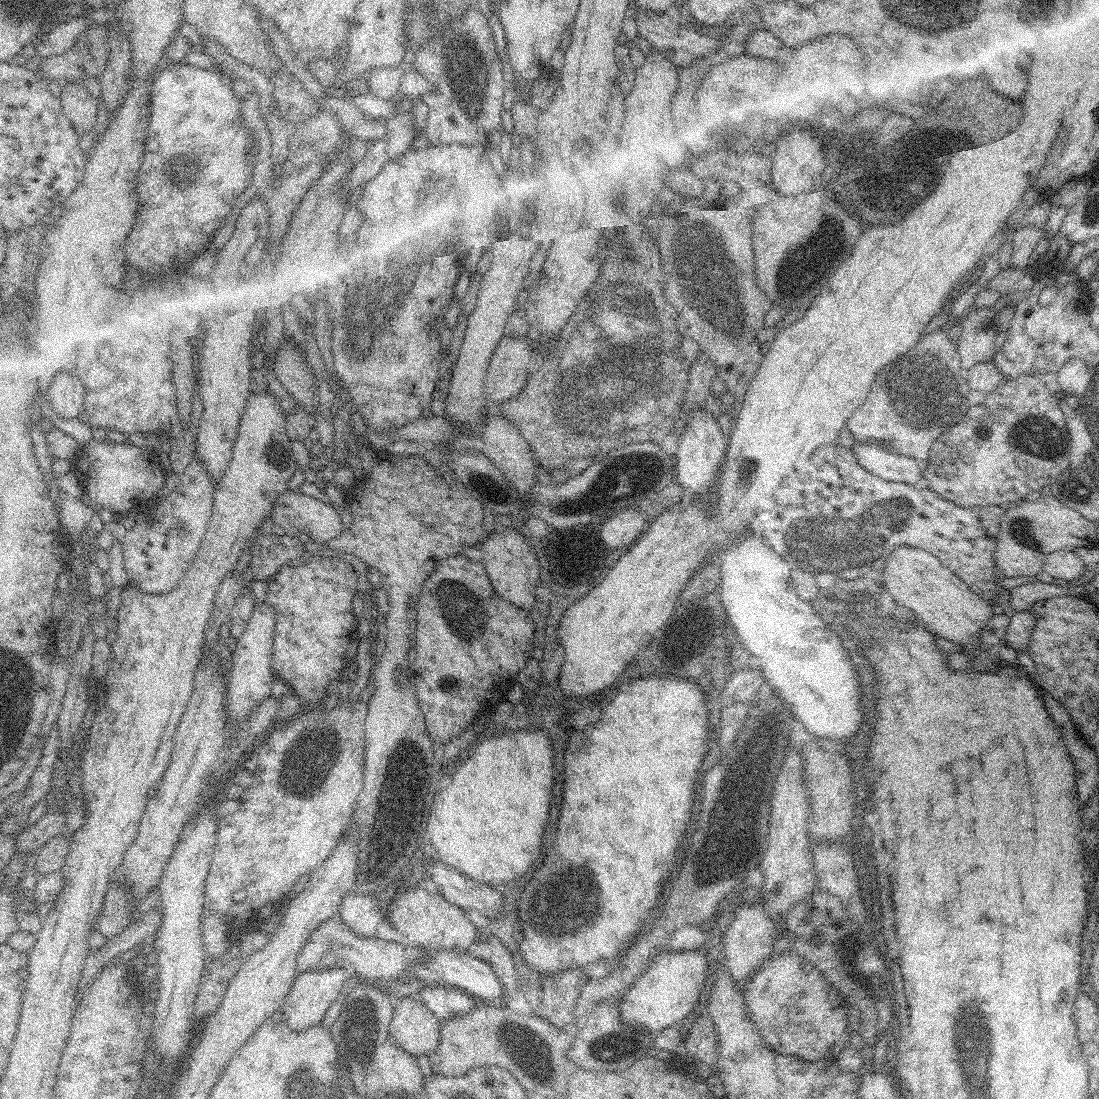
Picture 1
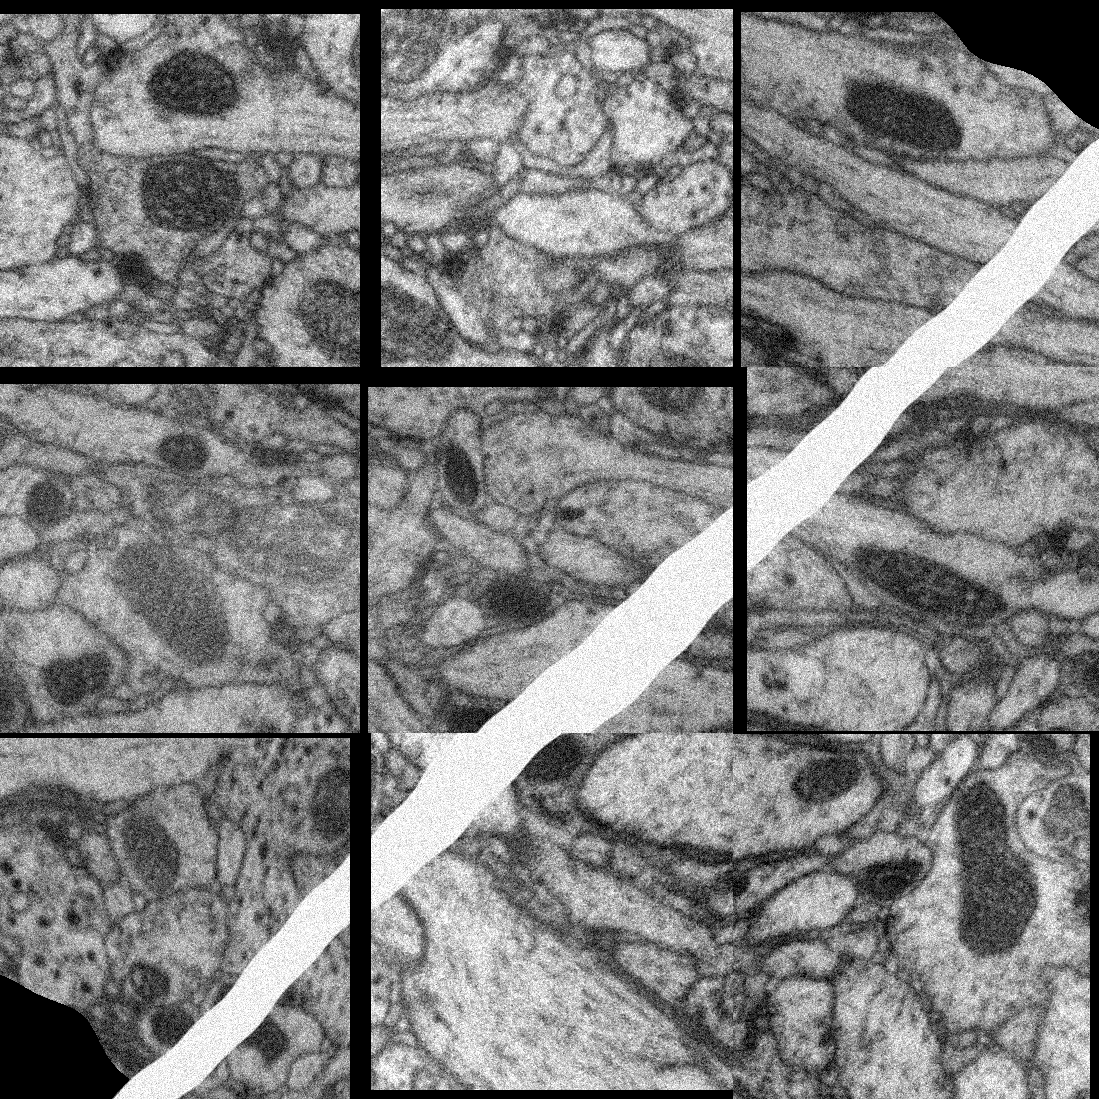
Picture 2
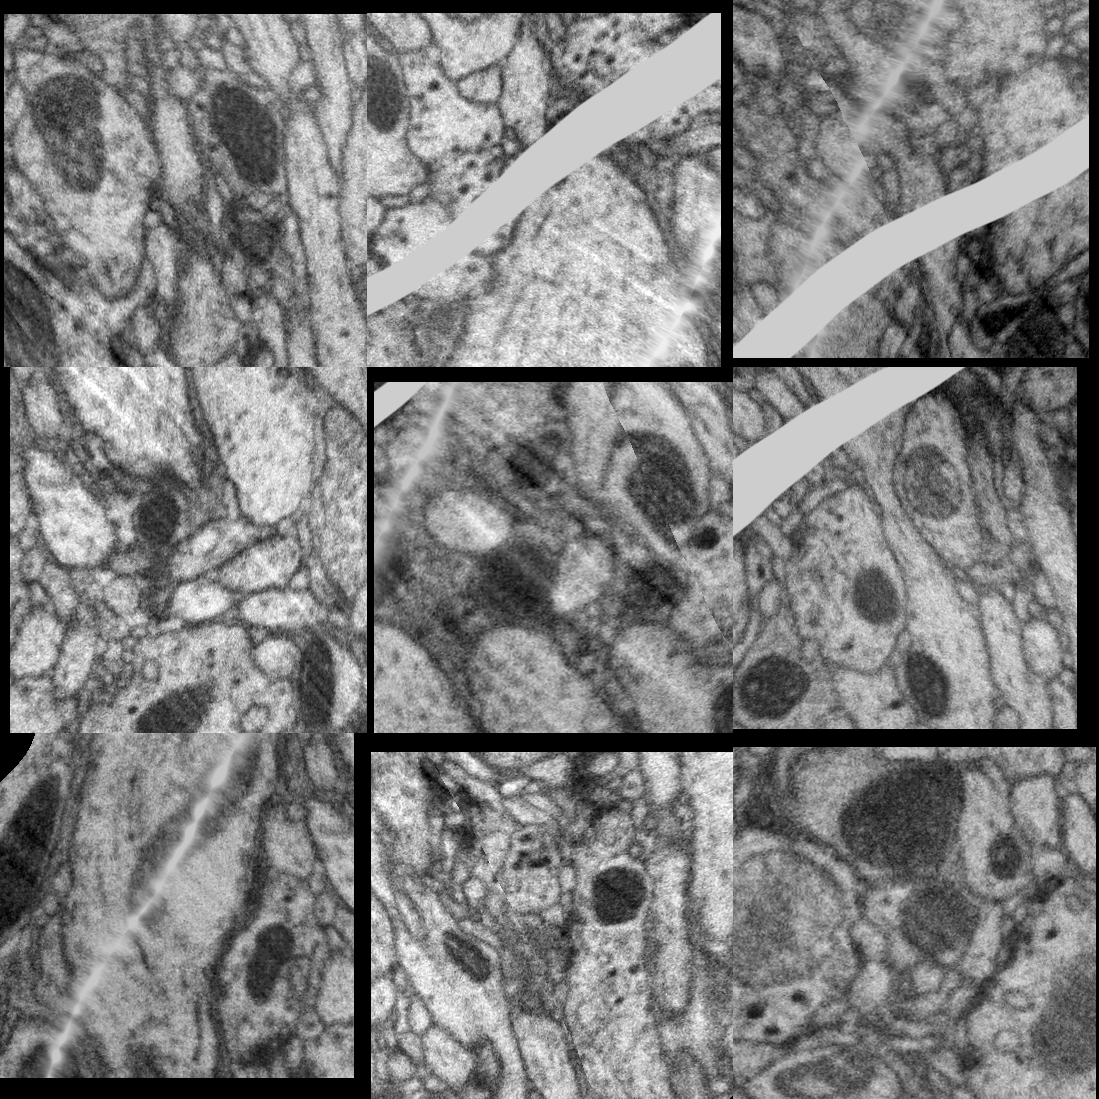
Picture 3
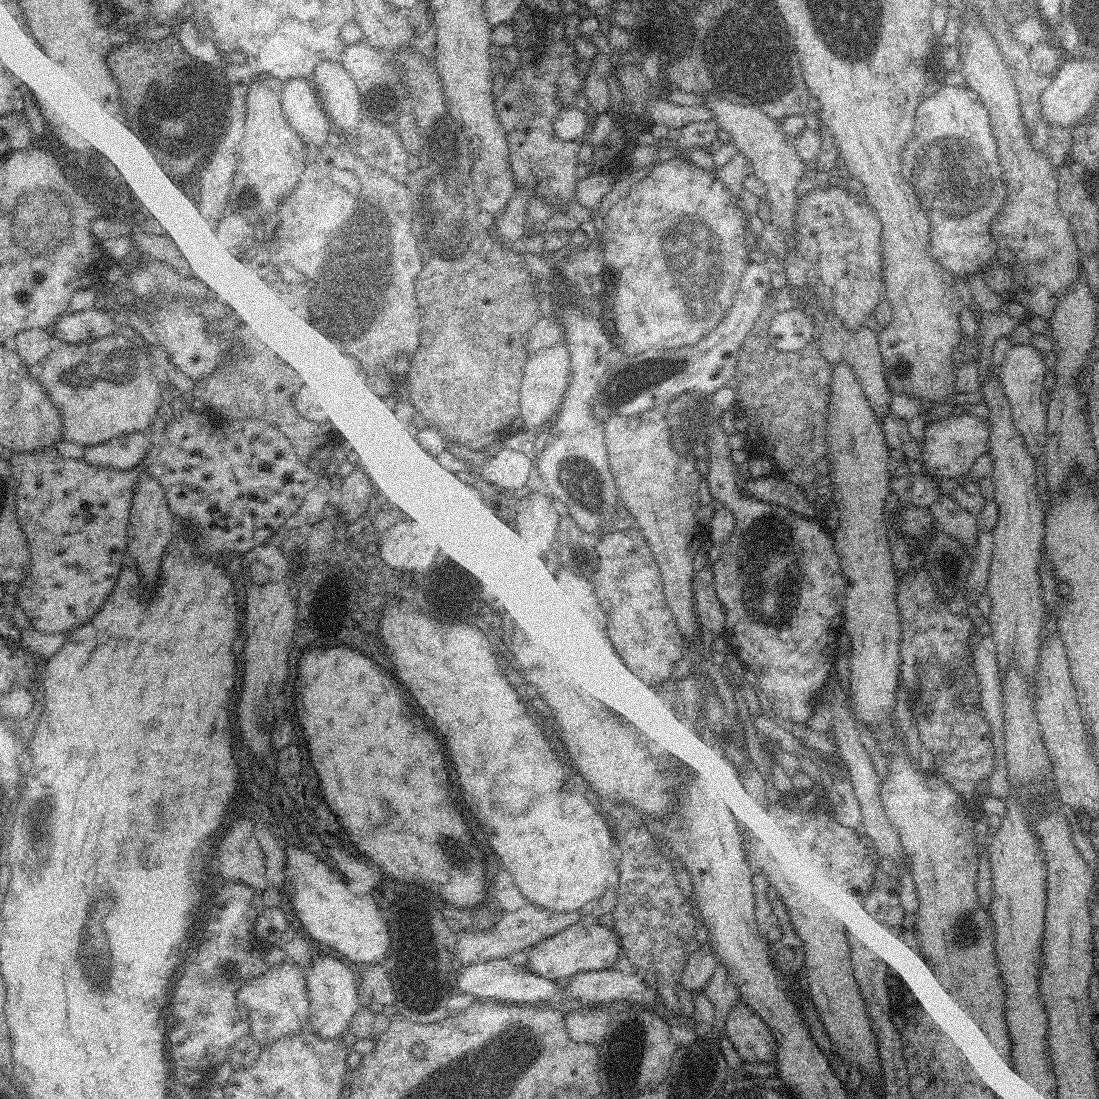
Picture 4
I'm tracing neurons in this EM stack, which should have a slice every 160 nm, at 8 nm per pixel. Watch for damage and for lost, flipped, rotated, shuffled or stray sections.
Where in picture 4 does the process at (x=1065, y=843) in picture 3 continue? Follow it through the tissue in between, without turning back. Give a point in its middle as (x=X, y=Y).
(x=339, y=95)

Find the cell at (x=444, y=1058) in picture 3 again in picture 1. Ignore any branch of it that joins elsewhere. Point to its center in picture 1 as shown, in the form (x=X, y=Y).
(x=311, y=994)

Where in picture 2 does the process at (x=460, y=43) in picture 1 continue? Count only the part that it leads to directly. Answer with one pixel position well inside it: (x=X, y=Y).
(x=238, y=268)

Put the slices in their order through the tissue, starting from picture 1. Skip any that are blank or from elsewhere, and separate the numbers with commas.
1, 2, 4, 3

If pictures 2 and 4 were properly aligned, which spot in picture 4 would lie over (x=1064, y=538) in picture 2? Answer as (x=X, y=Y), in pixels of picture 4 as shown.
(x=783, y=925)

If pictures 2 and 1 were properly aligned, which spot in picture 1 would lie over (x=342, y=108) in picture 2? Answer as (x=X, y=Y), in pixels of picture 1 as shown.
(x=257, y=139)

